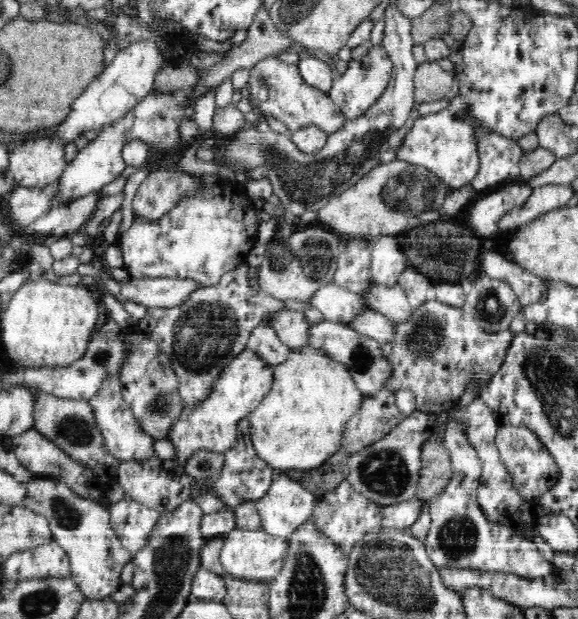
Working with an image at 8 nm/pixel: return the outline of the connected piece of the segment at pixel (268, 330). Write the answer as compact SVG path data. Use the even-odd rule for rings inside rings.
M258 324L247 343L247 349L256 352L261 360L272 368L286 362L292 350L279 338L278 333L267 324Z

